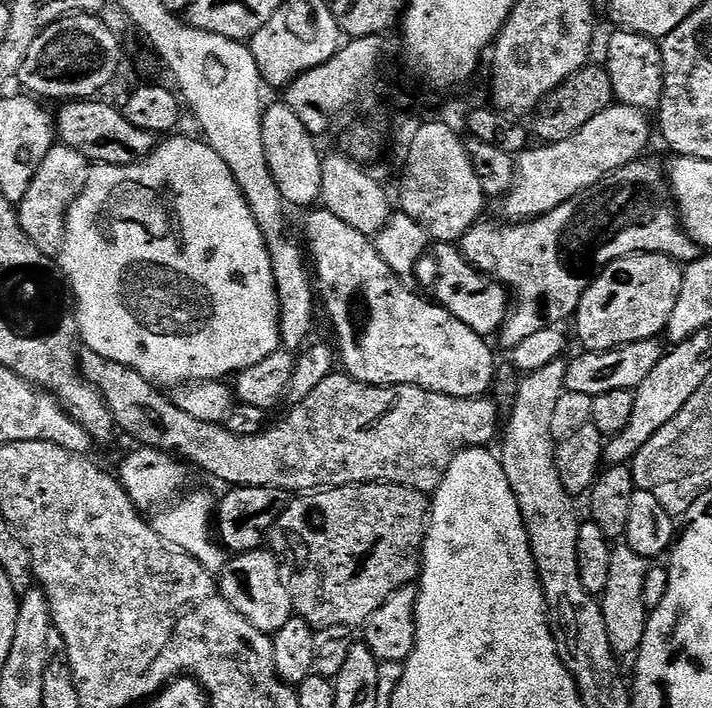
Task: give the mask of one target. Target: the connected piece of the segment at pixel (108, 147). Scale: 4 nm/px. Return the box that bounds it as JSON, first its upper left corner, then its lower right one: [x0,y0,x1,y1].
[54,98,158,164]

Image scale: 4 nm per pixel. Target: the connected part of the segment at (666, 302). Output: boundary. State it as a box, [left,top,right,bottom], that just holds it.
[574,254,683,352]

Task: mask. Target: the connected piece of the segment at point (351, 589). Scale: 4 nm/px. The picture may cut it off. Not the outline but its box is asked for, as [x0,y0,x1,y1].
[278,484,429,630]

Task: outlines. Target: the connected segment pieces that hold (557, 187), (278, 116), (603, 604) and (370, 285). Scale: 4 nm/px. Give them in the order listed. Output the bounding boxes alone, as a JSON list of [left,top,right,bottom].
[[503,103,654,222],[262,102,322,209],[599,542,650,657],[304,206,498,398]]

